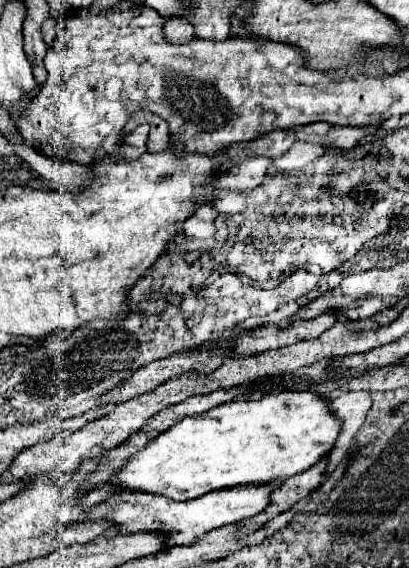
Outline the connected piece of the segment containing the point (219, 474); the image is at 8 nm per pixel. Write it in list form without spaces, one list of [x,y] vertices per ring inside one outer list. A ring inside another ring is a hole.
[[[311,390],[271,392],[261,400],[235,400],[173,424],[169,430],[153,438],[133,458],[129,458],[129,462],[125,462],[121,470],[109,478],[109,484],[119,492],[129,490],[161,494],[177,502],[193,500],[207,492],[223,488],[265,486],[291,478],[317,464],[335,446],[339,432],[341,422],[327,410],[327,402]]]

